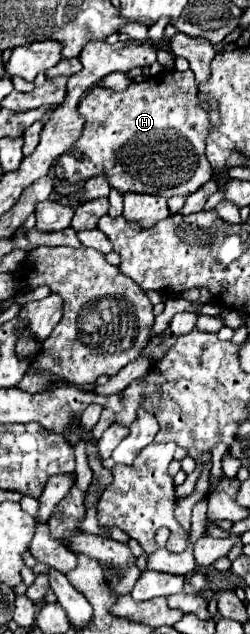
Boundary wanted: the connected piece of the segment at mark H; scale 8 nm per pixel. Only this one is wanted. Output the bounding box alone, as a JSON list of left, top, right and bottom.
[58,70,214,198]

